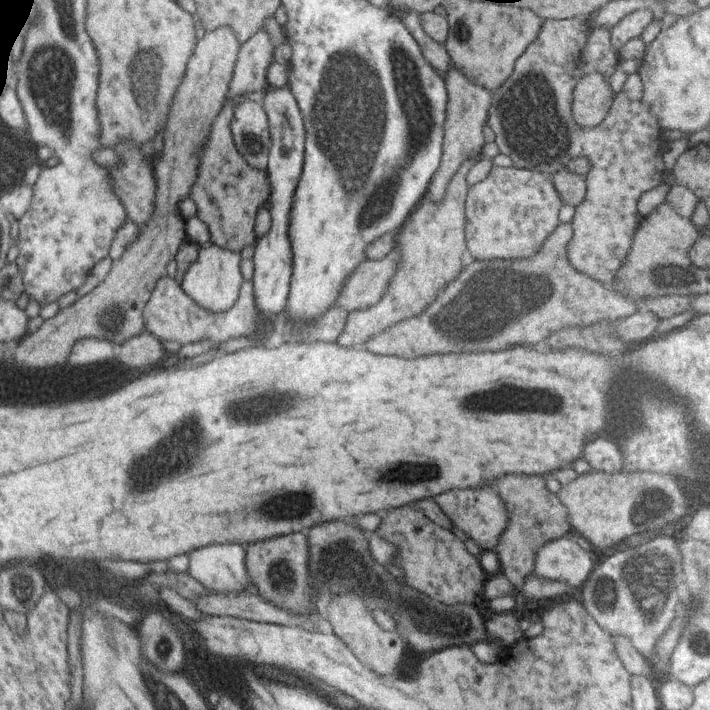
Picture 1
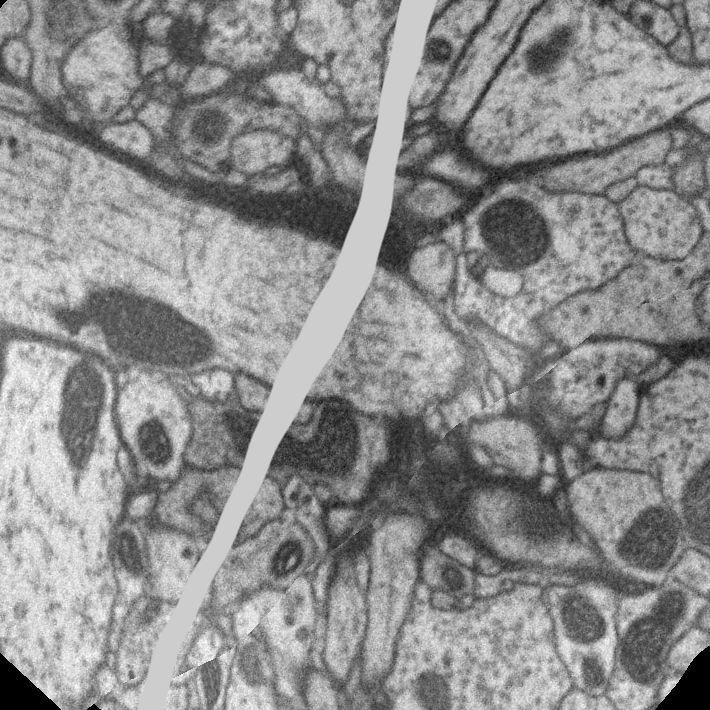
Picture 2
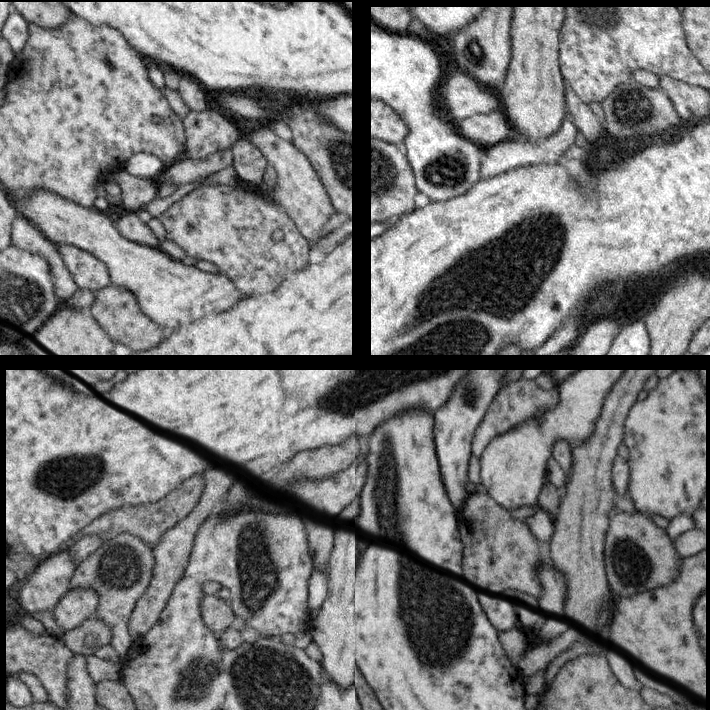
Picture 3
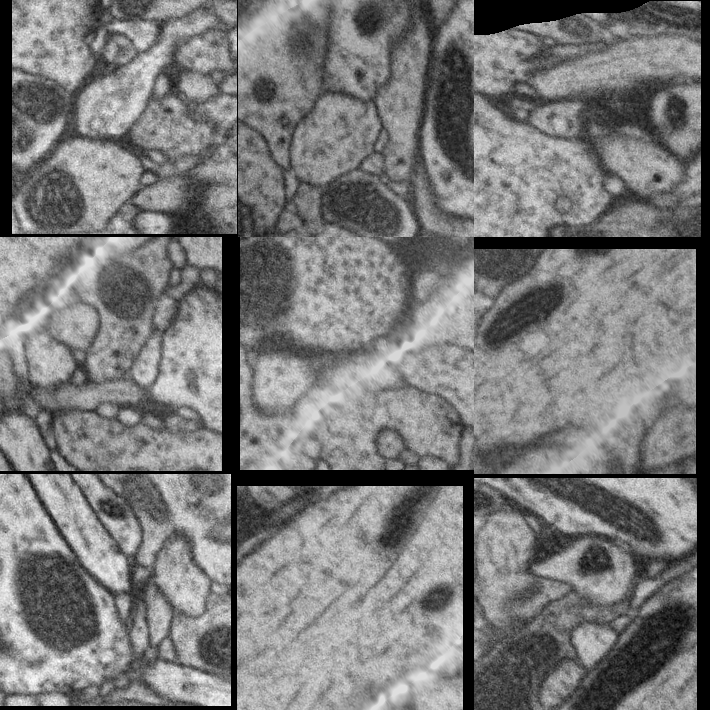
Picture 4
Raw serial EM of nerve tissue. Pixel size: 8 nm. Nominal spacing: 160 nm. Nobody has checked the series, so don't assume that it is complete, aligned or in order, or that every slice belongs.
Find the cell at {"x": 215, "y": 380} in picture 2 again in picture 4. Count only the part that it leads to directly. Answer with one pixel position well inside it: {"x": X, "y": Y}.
{"x": 591, "y": 642}

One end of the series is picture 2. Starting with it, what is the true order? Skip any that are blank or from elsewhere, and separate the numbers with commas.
2, 4, 1, 3

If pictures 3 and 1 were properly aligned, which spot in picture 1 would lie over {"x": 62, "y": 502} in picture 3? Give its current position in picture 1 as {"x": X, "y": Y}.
{"x": 678, "y": 363}

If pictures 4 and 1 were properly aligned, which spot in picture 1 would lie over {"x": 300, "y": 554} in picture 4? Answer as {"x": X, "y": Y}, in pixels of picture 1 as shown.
{"x": 24, "y": 539}

